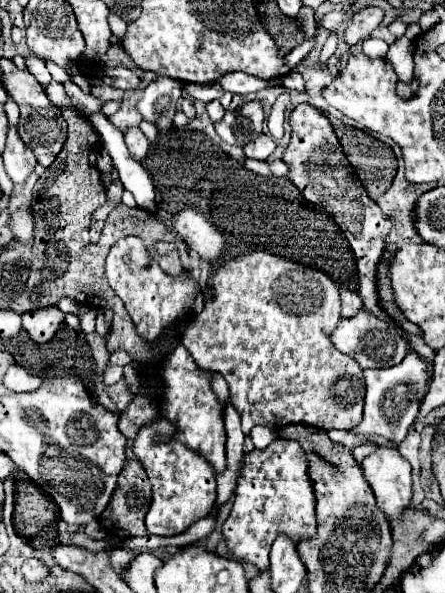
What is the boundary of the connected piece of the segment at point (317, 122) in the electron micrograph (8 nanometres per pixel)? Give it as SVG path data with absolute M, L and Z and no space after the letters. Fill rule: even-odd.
M301 103L291 111L289 123L291 123L291 141L283 153L283 163L289 167L287 177L291 179L293 185L297 185L297 189L309 203L319 207L323 205L323 209L335 219L335 223L341 227L343 235L347 237L357 259L359 295L363 299L365 309L369 309L369 313L373 313L375 317L393 323L395 329L401 333L401 337L407 337L407 333L381 307L377 291L377 265L385 253L385 237L391 231L389 217L379 209L375 201L369 199L365 187L357 179L357 173L349 165L341 149L341 143L337 141L331 121L323 111L319 111L309 103Z

